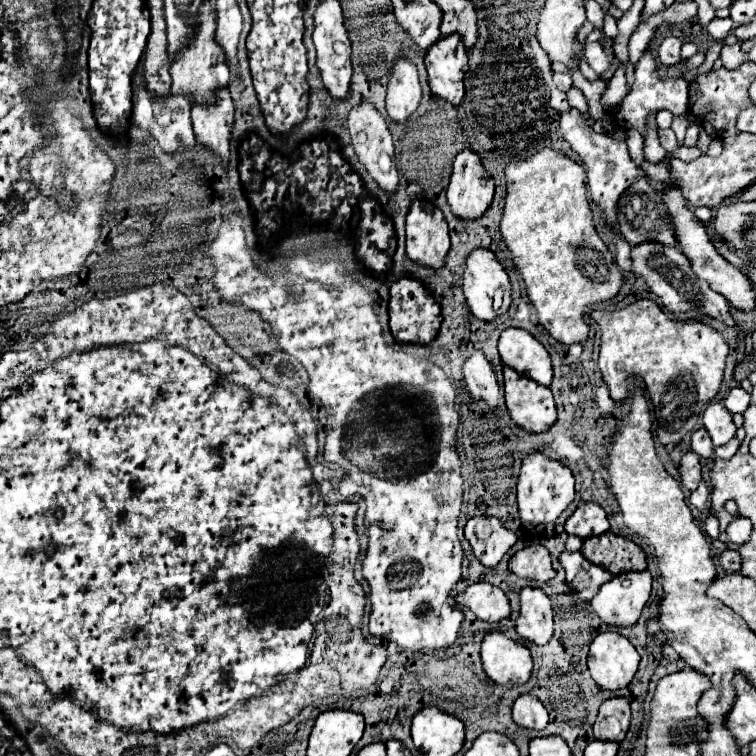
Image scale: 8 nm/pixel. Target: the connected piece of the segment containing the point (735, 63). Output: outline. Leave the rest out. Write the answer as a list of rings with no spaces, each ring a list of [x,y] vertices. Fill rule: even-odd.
[[[740,42],[732,44],[732,46],[724,46],[720,60],[724,64],[724,68],[738,68],[744,60],[748,60],[748,56],[740,50]]]

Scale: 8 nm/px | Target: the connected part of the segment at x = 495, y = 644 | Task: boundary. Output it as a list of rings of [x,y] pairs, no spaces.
[[[488,632],[484,636],[482,664],[488,678],[500,686],[524,684],[532,672],[530,650],[502,632]]]

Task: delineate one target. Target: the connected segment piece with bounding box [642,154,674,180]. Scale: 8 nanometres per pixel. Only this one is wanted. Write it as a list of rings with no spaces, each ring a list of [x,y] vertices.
[[[668,154],[668,158],[664,158],[664,162],[660,162],[660,164],[648,164],[648,162],[644,162],[642,164],[642,170],[650,176],[650,178],[654,178],[654,180],[668,180],[670,178],[670,160],[674,158],[674,154]]]

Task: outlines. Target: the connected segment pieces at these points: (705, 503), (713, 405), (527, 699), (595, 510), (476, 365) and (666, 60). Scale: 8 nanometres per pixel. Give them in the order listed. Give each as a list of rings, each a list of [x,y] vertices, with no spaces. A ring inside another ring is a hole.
[[[702,482],[702,484],[698,486],[698,490],[692,492],[690,504],[692,504],[694,508],[698,508],[700,512],[708,514],[708,510],[710,510],[710,488],[708,488],[706,482]]]
[[[710,402],[704,416],[702,416],[704,428],[708,428],[708,434],[714,442],[714,446],[722,446],[728,440],[734,438],[736,426],[732,422],[732,414],[726,410],[722,402]]]
[[[530,694],[518,696],[518,700],[512,706],[512,716],[518,726],[530,730],[544,730],[548,724],[548,710],[536,696]]]
[[[584,502],[580,504],[574,514],[566,520],[566,532],[576,534],[580,538],[590,538],[590,536],[600,536],[608,532],[610,524],[606,518],[606,512],[600,504],[596,502]]]
[[[476,350],[464,364],[464,382],[468,392],[476,398],[476,400],[484,400],[490,406],[498,404],[498,382],[496,382],[496,374],[490,366],[490,362],[486,360],[486,356]]]
[[[666,38],[660,48],[658,48],[658,60],[662,64],[678,64],[680,58],[680,48],[682,48],[682,40],[680,38]]]

